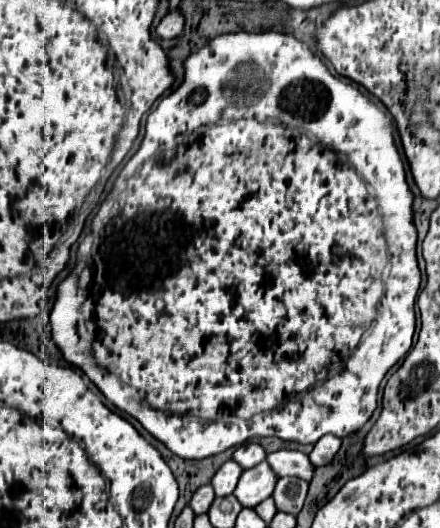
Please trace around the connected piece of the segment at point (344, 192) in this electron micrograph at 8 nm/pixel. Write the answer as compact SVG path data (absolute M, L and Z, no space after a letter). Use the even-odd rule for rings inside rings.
M274 30L220 34L198 52L188 54L184 68L186 74L182 84L162 98L156 110L148 114L146 134L138 152L122 168L114 190L92 218L90 232L86 234L92 238L92 244L90 250L82 250L90 254L82 256L80 252L72 274L68 274L58 286L50 314L52 340L64 358L98 386L108 402L136 418L144 430L186 460L208 458L260 436L278 436L300 444L316 444L324 434L334 434L338 438L348 436L360 430L376 410L378 386L384 374L410 350L416 326L415 304L421 273L416 264L414 194L410 192L404 164L394 144L392 120L384 112L384 107L372 104L356 86L332 76L324 62L292 34L280 34ZM234 86L248 86L248 90L234 94ZM226 98L240 98L240 102L246 98L246 104L230 106ZM106 236L114 240L110 248L104 242L110 240ZM242 242L249 242L244 253ZM84 264L88 266L88 276L80 272L80 266ZM242 270L246 270L246 288L242 288L242 276L238 276ZM80 314L84 318L86 334L78 334Z

